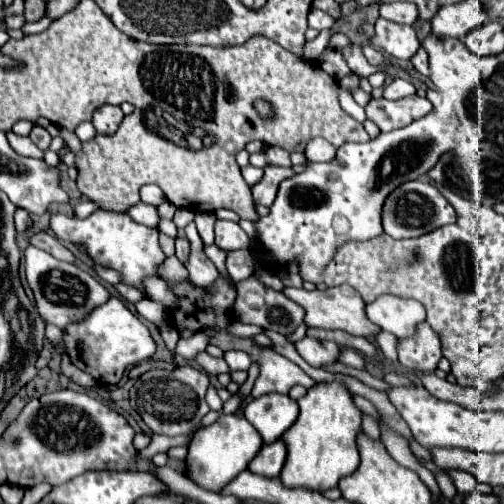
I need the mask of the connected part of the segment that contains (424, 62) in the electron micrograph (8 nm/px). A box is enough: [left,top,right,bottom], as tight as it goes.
[410,47,428,75]

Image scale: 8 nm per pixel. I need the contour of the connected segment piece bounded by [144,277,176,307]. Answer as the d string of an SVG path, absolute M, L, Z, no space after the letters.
M150 277L150 279L146 279L146 281L144 281L144 285L146 285L146 289L148 289L150 299L160 301L160 303L164 303L166 307L174 305L176 297L172 295L172 291L168 289L168 285L166 285L162 279L158 279L158 277Z

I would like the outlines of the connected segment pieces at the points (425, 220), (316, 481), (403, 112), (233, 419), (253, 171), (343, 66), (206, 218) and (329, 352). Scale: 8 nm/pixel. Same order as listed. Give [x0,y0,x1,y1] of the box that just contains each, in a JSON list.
[[382,179,456,239],[280,383,362,491],[364,95,432,131],[188,415,262,491],[242,165,264,185],[318,49,350,79],[194,213,217,245],[294,337,340,367]]

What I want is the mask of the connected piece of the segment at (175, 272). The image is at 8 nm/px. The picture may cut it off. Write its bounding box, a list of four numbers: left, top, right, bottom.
[160,257,188,281]

